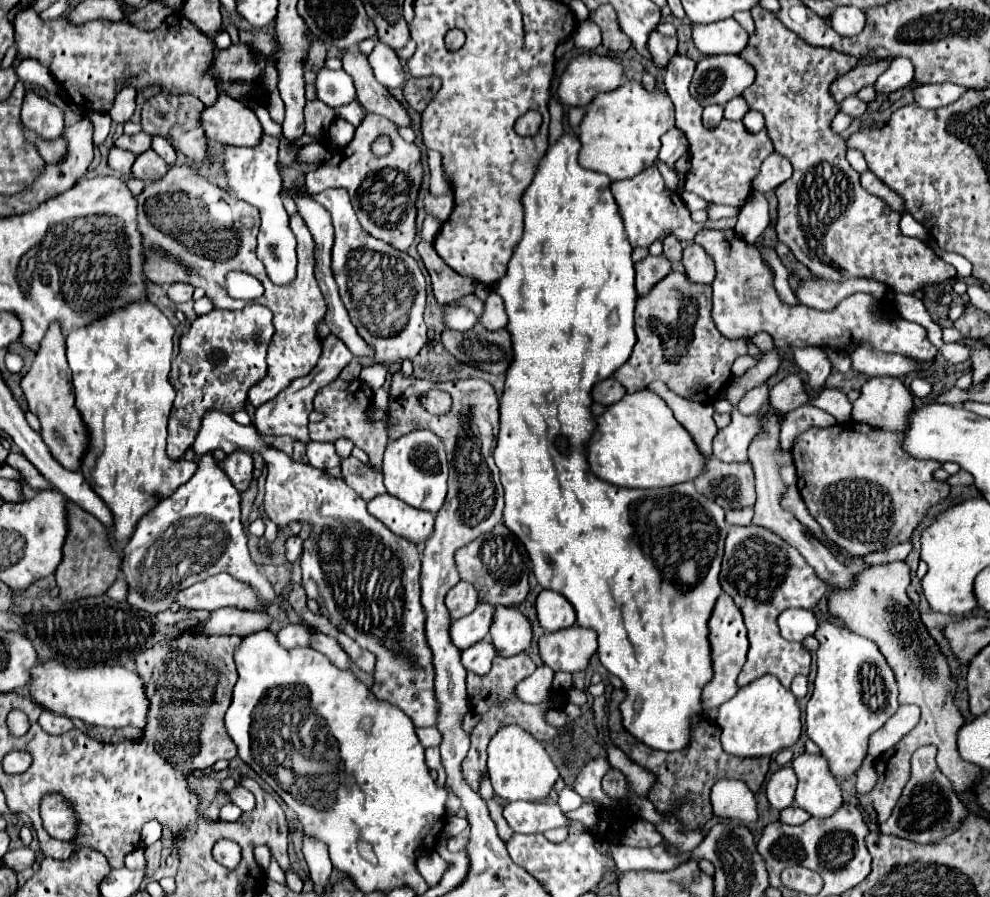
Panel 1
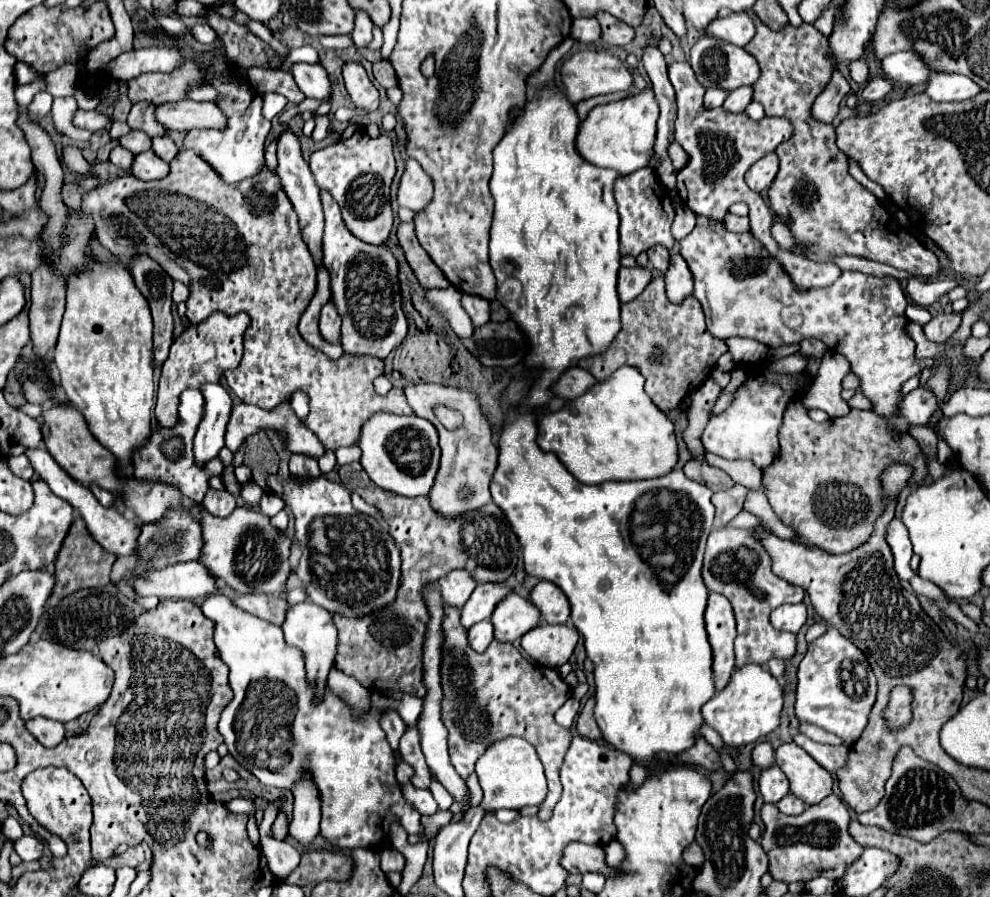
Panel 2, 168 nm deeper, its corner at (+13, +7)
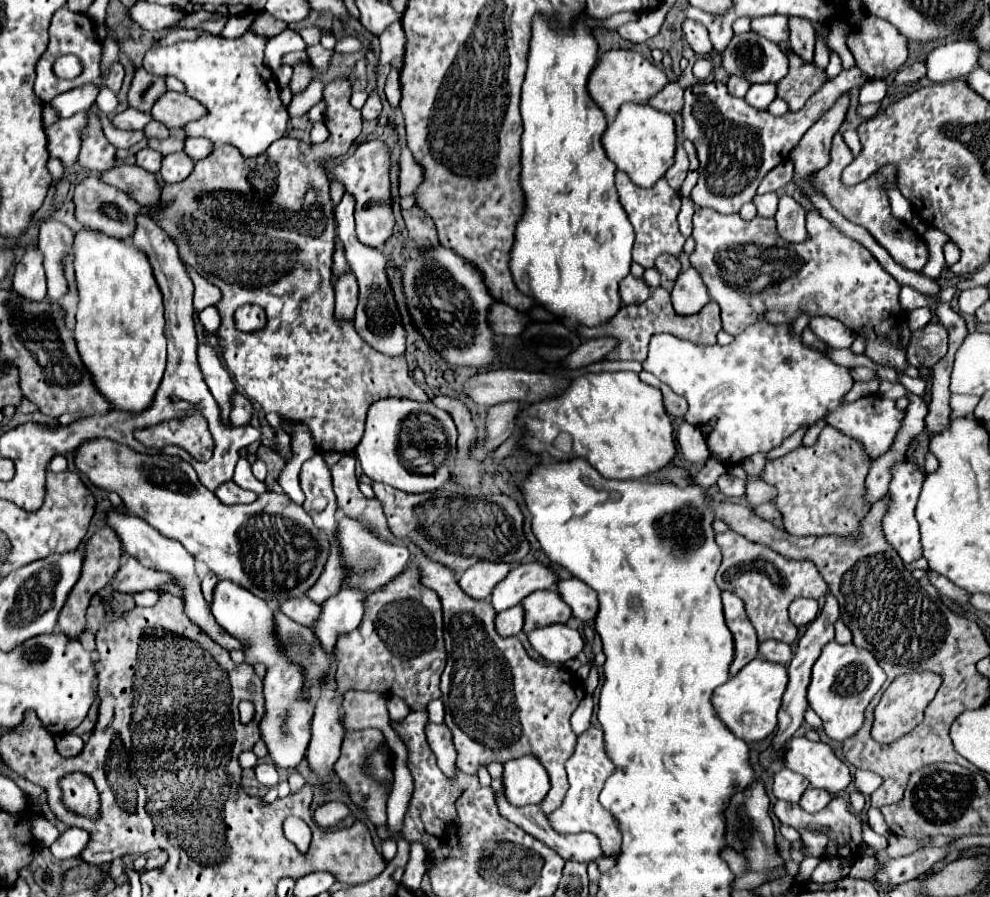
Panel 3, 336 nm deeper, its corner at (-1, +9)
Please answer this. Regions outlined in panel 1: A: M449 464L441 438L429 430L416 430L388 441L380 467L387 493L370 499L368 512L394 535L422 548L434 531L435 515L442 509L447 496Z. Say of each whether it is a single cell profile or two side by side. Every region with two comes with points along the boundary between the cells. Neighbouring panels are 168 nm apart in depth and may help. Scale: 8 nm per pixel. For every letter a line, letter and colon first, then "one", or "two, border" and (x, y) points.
A: two, border (387, 493), (417, 509), (424, 509), (434, 515)

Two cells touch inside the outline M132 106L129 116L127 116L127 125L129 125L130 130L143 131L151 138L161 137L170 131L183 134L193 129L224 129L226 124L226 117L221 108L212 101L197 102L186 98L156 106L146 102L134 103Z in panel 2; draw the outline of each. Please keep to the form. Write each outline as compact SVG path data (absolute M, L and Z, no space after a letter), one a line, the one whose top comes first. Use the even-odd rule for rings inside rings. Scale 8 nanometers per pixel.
M181 99L155 106L155 119L166 132L186 133L193 129L224 129L226 117L212 101Z
M146 102L134 103L127 116L126 123L130 130L140 130L151 138L166 135L165 127L161 126L155 119L155 106Z

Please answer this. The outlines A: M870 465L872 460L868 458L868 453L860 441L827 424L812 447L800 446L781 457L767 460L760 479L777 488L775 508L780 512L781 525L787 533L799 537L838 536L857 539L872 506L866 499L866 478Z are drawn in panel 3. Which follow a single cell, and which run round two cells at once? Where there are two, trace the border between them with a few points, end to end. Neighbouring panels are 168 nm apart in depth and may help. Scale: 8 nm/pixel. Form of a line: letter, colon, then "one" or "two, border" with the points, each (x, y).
A: one

